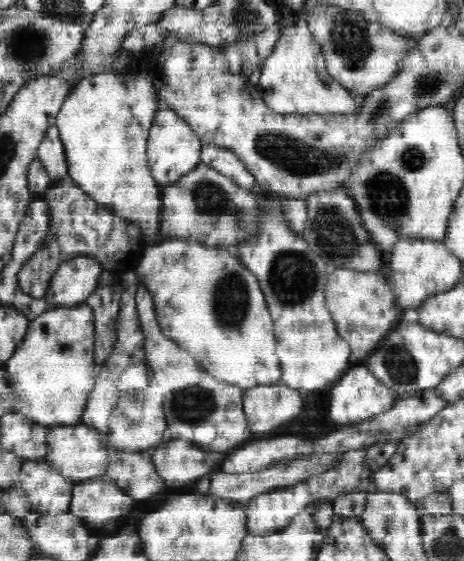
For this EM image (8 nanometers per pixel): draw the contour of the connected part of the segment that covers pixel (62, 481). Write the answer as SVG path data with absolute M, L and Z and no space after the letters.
M25 460L20 469L19 488L24 491L29 503L43 513L67 513L75 484L45 460Z

